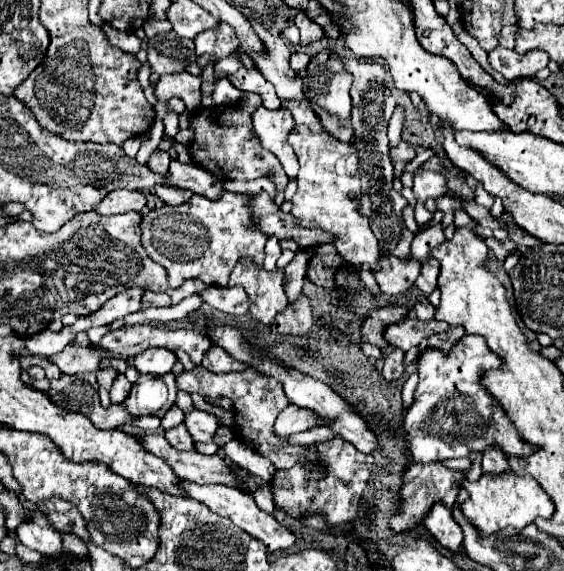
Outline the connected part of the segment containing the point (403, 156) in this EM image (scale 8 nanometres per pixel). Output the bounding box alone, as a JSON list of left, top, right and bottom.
[391,141,415,179]

